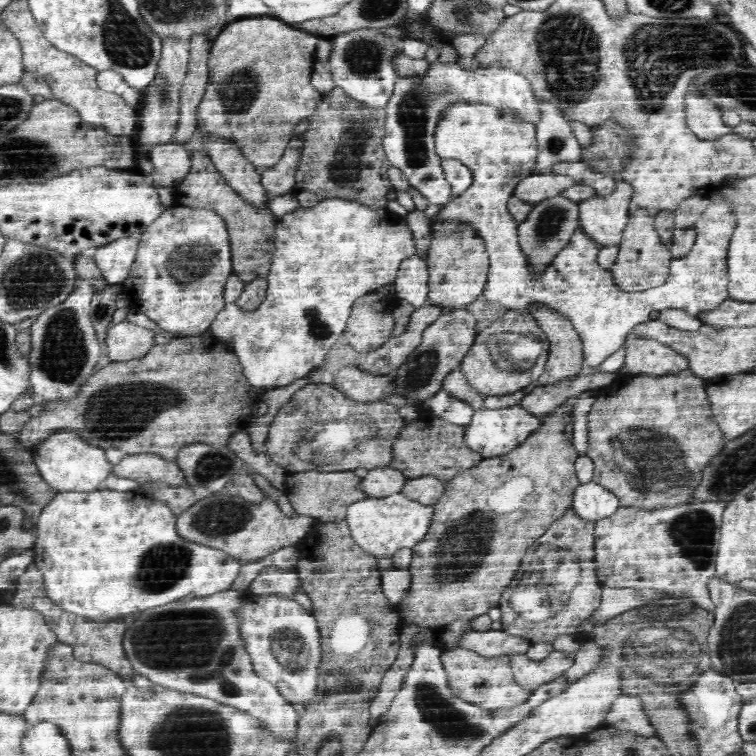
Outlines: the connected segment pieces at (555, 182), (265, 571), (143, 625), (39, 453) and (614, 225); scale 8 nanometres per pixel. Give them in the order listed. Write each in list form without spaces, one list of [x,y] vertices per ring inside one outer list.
[[[538,173],[524,178],[515,188],[513,195],[532,206],[547,199],[554,199],[563,190],[575,186],[574,178],[562,174]]]
[[[264,567],[259,575],[251,582],[248,590],[258,596],[278,593],[283,597],[293,597],[300,587],[301,580],[295,569],[279,569],[278,567]]]
[[[230,589],[228,592],[219,592],[214,596],[194,598],[190,602],[178,602],[178,604],[172,602],[150,608],[150,612],[140,611],[132,621],[134,626],[130,624],[125,632],[123,648],[127,661],[131,663],[136,673],[148,678],[153,684],[218,700],[226,706],[246,712],[275,738],[292,740],[297,733],[300,715],[298,708],[290,704],[274,684],[266,682],[264,678],[254,673],[252,660],[242,644],[239,623],[236,622],[236,609],[239,608],[240,598],[240,592]]]
[[[71,431],[54,432],[31,453],[40,476],[59,493],[92,492],[94,489],[100,489],[112,473],[113,464],[106,458],[105,451],[71,434]]]
[[[615,183],[615,189],[606,198],[593,197],[579,202],[579,225],[599,248],[619,246],[629,221],[629,205],[633,189],[630,183]]]

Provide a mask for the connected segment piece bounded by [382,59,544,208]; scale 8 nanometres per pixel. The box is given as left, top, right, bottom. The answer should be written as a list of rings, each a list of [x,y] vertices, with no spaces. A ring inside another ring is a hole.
[[[436,59],[435,61],[431,61],[428,64],[426,72],[413,74],[410,77],[403,77],[402,79],[397,79],[392,96],[390,97],[390,100],[387,101],[387,107],[385,108],[386,134],[382,142],[384,152],[386,153],[386,158],[388,161],[390,161],[390,165],[402,170],[402,172],[406,175],[406,179],[408,179],[410,182],[410,186],[414,187],[420,194],[428,199],[429,204],[438,205],[440,208],[442,208],[447,204],[448,201],[452,202],[452,200],[454,200],[454,197],[452,197],[452,187],[450,187],[450,184],[445,180],[446,171],[442,166],[444,159],[441,156],[438,156],[437,152],[435,151],[437,126],[438,123],[441,122],[441,119],[444,118],[444,112],[448,111],[450,107],[457,106],[459,103],[487,104],[488,106],[494,107],[495,110],[498,110],[500,114],[510,114],[511,118],[514,118],[516,122],[530,123],[531,126],[536,127],[536,124],[541,122],[541,115],[544,113],[541,112],[540,100],[537,98],[536,93],[532,92],[533,86],[530,86],[530,82],[528,82],[524,76],[525,75],[520,70],[513,69],[510,66],[503,66],[500,64],[500,62],[497,62],[494,65],[479,66],[477,69],[466,69],[463,65],[458,64],[457,61],[443,62]]]

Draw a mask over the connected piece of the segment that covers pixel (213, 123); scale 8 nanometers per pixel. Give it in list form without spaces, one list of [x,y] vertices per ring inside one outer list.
[[[255,16],[254,18],[238,19],[237,21],[228,22],[226,28],[222,29],[222,32],[216,34],[216,37],[212,40],[208,61],[209,80],[204,92],[204,96],[198,107],[198,118],[200,124],[198,124],[199,130],[205,131],[206,135],[214,136],[218,139],[224,139],[227,142],[233,143],[236,147],[242,151],[244,158],[248,160],[254,167],[263,169],[275,166],[278,160],[282,158],[285,148],[291,141],[291,132],[293,128],[303,118],[307,118],[314,112],[317,100],[320,97],[318,89],[312,86],[310,82],[311,67],[315,63],[317,57],[317,46],[319,42],[319,36],[307,33],[296,27],[292,27],[291,24],[287,24],[276,16]]]

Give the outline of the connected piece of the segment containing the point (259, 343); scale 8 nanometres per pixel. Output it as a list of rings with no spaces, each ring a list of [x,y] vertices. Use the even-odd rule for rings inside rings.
[[[326,197],[319,204],[312,205],[311,208],[299,207],[297,210],[277,218],[275,221],[275,252],[270,266],[267,279],[267,295],[262,305],[252,313],[243,312],[236,303],[227,303],[224,309],[212,321],[211,331],[216,340],[220,340],[228,350],[232,351],[243,366],[244,376],[252,387],[270,390],[288,384],[307,376],[313,369],[320,367],[328,351],[336,344],[340,338],[343,338],[348,319],[351,316],[351,309],[354,302],[374,290],[382,288],[385,284],[394,282],[401,263],[405,259],[412,258],[417,254],[417,242],[414,241],[413,233],[410,231],[408,220],[404,215],[394,214],[387,208],[373,207],[361,204],[358,201],[352,201],[344,197]]]

